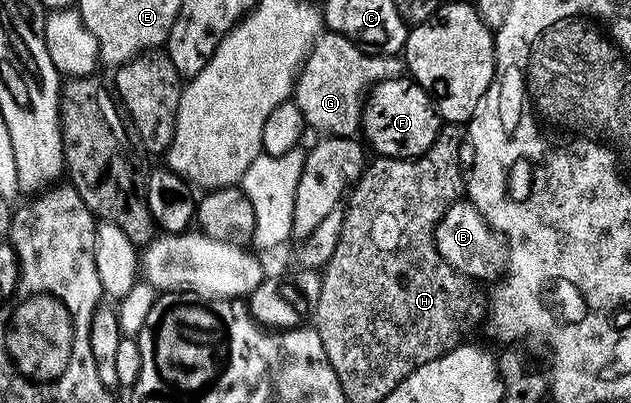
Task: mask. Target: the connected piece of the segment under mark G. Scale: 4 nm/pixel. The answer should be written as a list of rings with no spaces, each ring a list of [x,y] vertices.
[[[331,33],[321,34],[320,38],[312,46],[299,75],[296,76],[294,88],[294,101],[302,113],[305,124],[312,127],[316,133],[327,133],[328,135],[342,135],[352,137],[361,130],[364,117],[364,105],[362,100],[366,92],[375,87],[377,83],[387,79],[398,79],[405,74],[406,68],[403,58],[391,55],[370,55],[356,43],[351,43],[345,35],[334,35]]]

